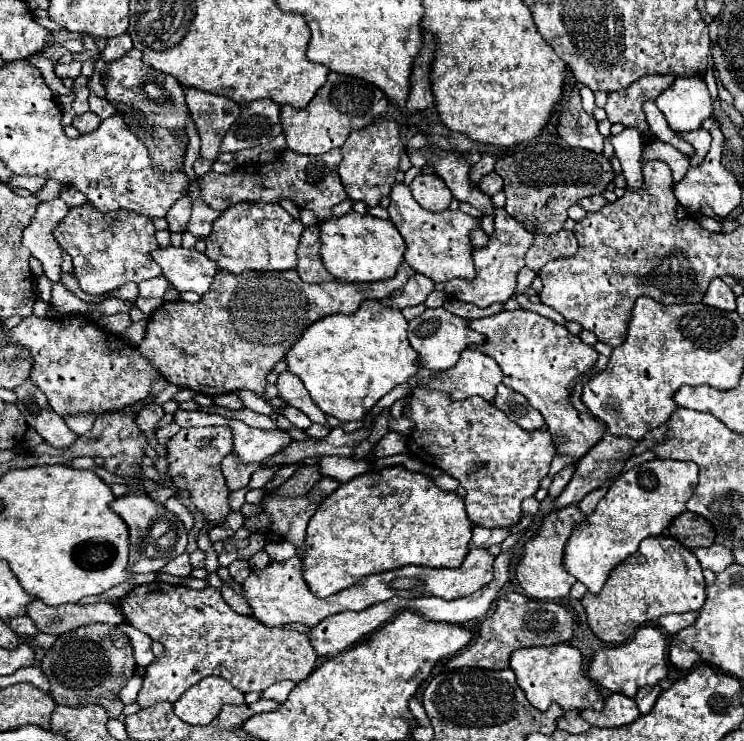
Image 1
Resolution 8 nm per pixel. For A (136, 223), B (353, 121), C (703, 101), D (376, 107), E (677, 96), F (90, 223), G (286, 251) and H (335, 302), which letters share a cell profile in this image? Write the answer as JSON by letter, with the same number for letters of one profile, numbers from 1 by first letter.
{"A":1,"B":2,"C":3,"D":2,"E":3,"F":1,"G":4,"H":5}

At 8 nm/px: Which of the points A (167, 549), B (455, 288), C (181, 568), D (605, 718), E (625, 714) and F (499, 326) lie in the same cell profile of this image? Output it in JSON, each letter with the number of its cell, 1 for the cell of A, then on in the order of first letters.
{"A":1,"B":2,"C":3,"D":4,"E":4,"F":5}

